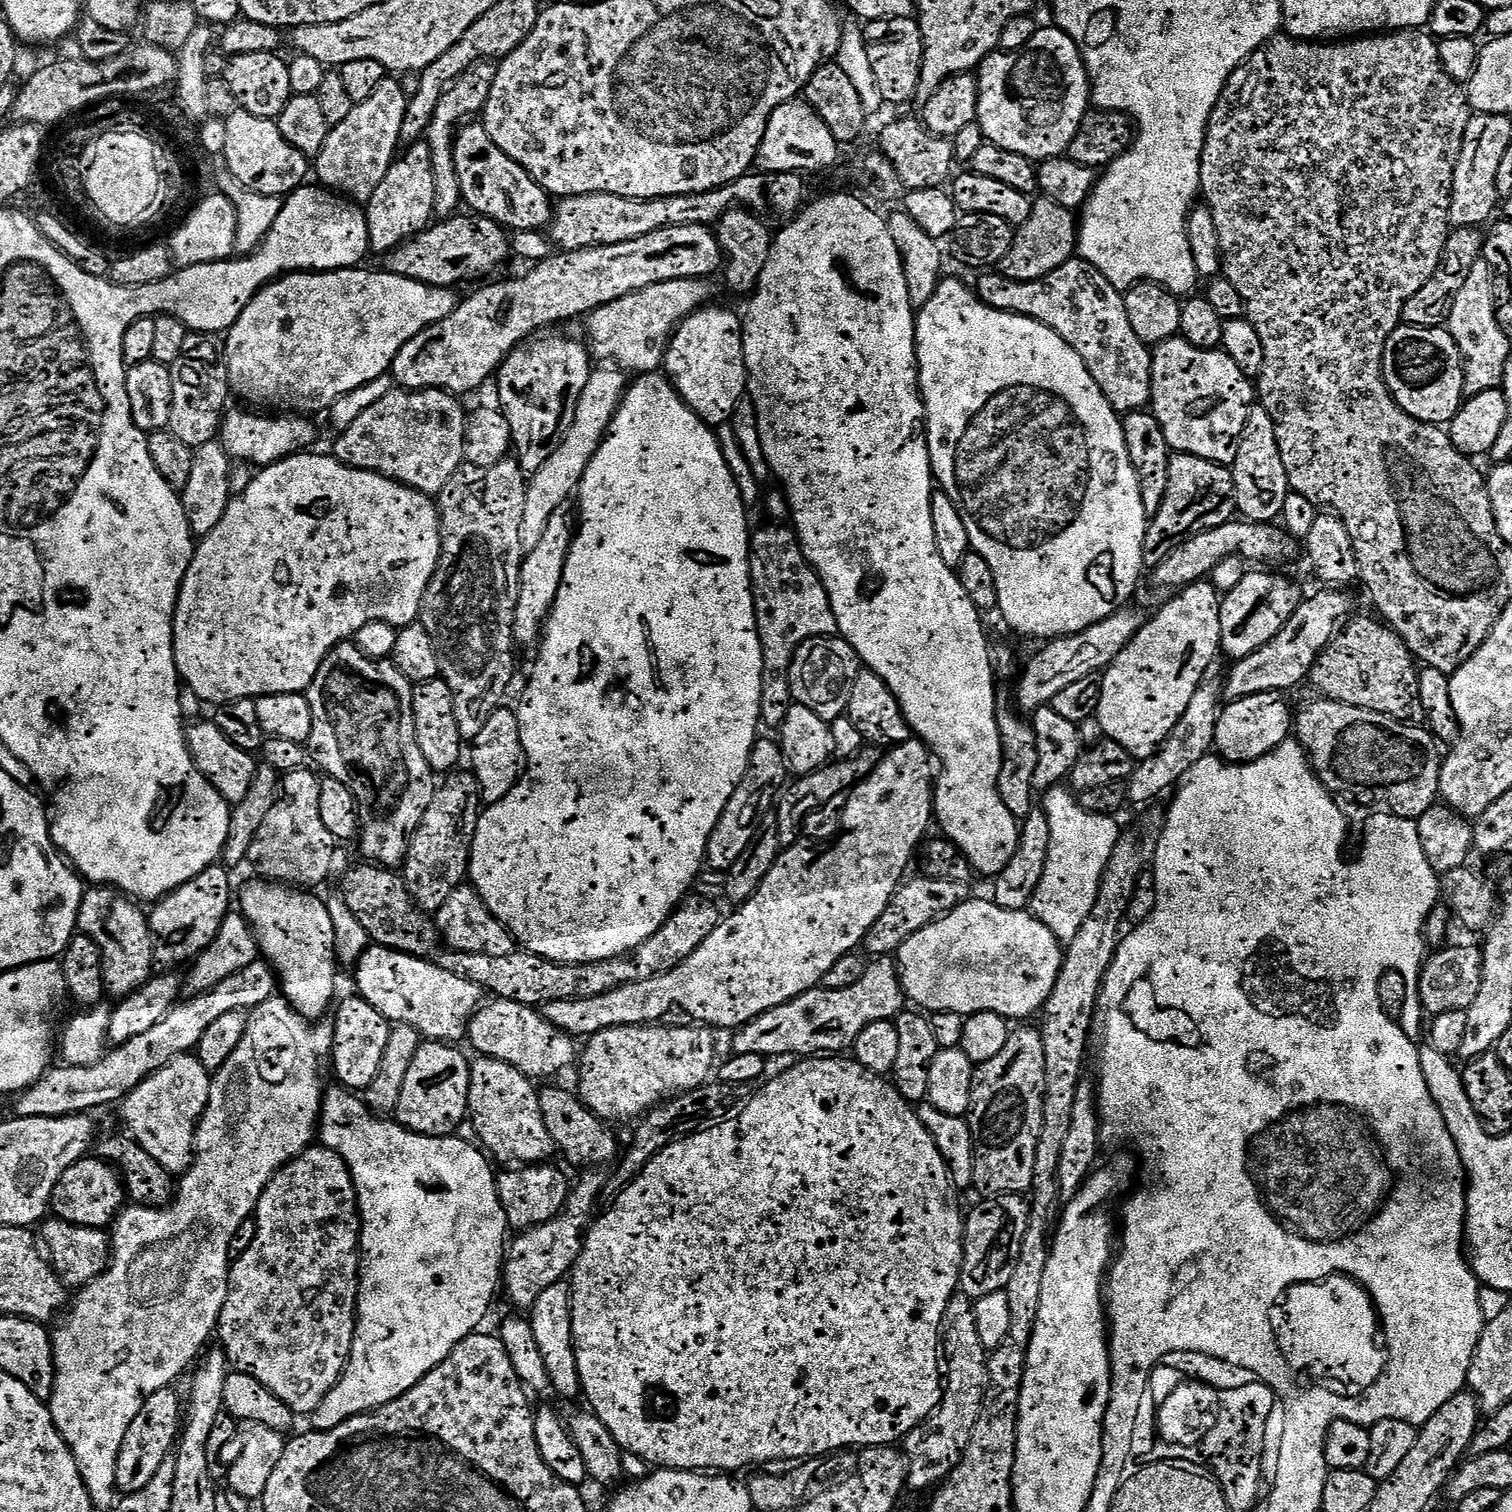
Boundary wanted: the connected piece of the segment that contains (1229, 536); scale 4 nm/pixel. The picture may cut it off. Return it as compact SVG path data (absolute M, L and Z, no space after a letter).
M1233 518L1214 530L1206 530L1194 538L1179 544L1161 564L1151 569L1152 584L1156 588L1181 590L1211 577L1212 571L1223 559L1240 556L1247 562L1253 560L1288 560L1296 552L1298 540L1275 523L1253 524L1251 520Z

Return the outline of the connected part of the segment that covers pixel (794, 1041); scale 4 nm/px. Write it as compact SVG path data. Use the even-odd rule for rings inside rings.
M876 958L871 961L866 974L854 986L834 990L833 988L811 988L798 998L778 1006L774 1010L762 1013L735 1033L731 1051L735 1054L758 1054L765 1058L771 1056L788 1056L793 1052L796 1058L812 1058L817 1054L840 1054L843 1048L851 1049L856 1043L858 1034L874 1022L892 1020L906 1008L906 991L900 979L898 964L892 958Z

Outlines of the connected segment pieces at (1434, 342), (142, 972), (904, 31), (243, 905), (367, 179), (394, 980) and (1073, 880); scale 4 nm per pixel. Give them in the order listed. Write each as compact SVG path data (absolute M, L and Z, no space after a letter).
M1401 323L1392 331L1384 347L1384 381L1388 393L1396 399L1396 404L1403 412L1427 424L1448 426L1459 414L1466 400L1464 378L1458 374L1461 364L1462 357L1456 346L1456 340L1443 327L1415 328Z
M95 885L89 887L80 904L77 927L86 936L91 937L99 943L103 950L104 980L109 993L125 998L137 989L146 985L152 979L156 968L155 963L155 940L152 936L151 923L146 912L142 912L140 907L131 897L111 885Z
M912 16L908 17L890 17L887 20L870 20L863 25L864 40L868 43L868 53L870 54L870 64L874 66L874 78L878 78L878 82L881 87L880 93L884 99L885 105L891 106L891 104L908 104L913 103L916 100L916 87L920 84L920 71L924 65L924 35L920 29L919 23Z
M252 878L241 892L239 889L238 908L255 929L263 959L275 969L284 999L307 1020L320 1022L337 999L335 928L327 903L308 892L274 880Z
M385 77L366 102L353 105L350 114L328 130L317 151L316 160L314 158L317 181L355 203L366 204L374 196L401 145L402 121L408 109L409 97L404 96L404 88L396 80L399 79Z
M372 944L362 953L354 967L356 988L359 995L393 1025L409 1024L420 1031L428 1042L460 1042L468 1034L468 1024L481 1007L482 990L450 970L425 960L422 956L412 956L409 952L399 952L397 948L383 948Z
M1065 788L1050 789L1042 804L1050 822L1050 854L1042 882L1038 882L1038 890L1030 905L1032 915L1037 916L1062 942L1073 940L1082 922L1090 918L1104 871L1122 831L1112 816L1084 809L1077 797Z

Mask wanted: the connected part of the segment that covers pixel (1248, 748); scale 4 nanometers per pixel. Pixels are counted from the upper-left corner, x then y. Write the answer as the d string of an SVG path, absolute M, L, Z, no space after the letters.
M1263 692L1225 703L1216 718L1214 748L1220 759L1229 764L1249 764L1289 739L1294 728L1294 708L1288 705L1288 698L1282 692Z

